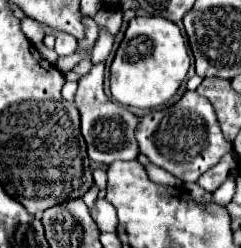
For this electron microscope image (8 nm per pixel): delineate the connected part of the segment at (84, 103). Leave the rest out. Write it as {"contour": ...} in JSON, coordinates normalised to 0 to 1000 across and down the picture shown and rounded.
{"contour":[[[432,254],[382,262],[373,294],[324,327],[324,367],[307,415],[340,472],[340,544],[365,585],[365,633],[398,657],[456,665],[490,641],[564,641],[581,625],[564,577],[564,512],[581,496],[573,464],[539,456],[523,431],[465,415],[432,375]]]}

